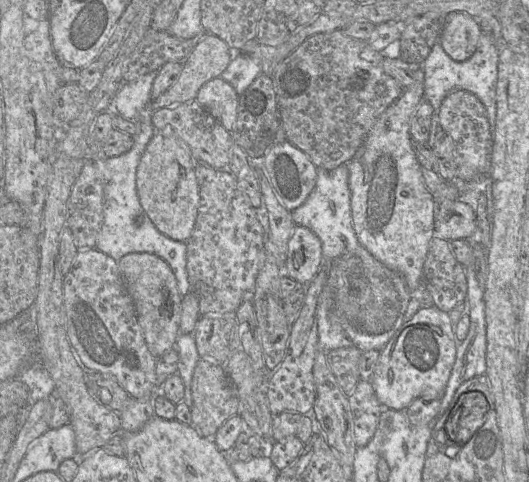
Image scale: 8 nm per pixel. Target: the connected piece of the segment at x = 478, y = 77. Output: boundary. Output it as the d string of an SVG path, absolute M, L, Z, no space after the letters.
M486 33L481 34L475 53L463 62L453 60L445 52L439 40L421 65L424 75L424 99L433 106L435 112L439 112L443 100L450 92L456 89L464 89L473 93L486 108L490 129L494 136L498 65L498 46Z

